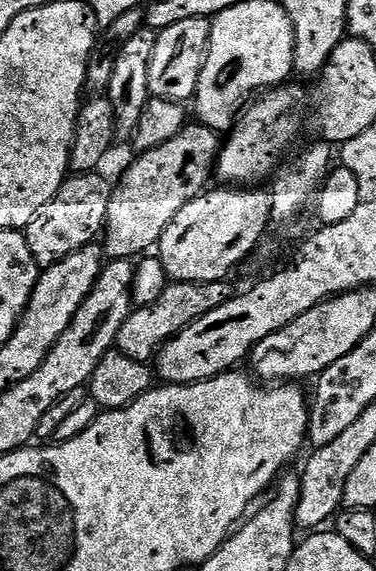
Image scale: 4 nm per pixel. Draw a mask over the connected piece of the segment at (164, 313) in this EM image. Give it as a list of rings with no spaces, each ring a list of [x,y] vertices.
[[[228,281],[223,282],[170,282],[169,286],[155,300],[155,304],[147,304],[130,310],[127,320],[123,320],[123,328],[119,328],[117,345],[115,347],[123,356],[131,356],[131,360],[152,363],[158,350],[167,340],[171,340],[183,328],[195,324],[207,312],[215,312],[219,304],[234,297],[235,290],[229,287]]]

